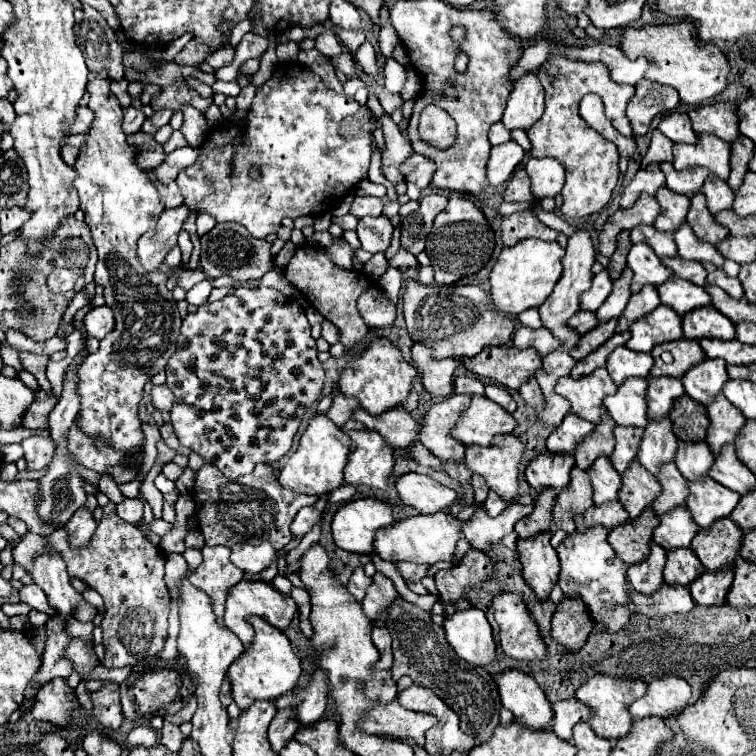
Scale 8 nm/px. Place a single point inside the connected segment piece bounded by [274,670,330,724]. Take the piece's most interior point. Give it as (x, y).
(308, 704)

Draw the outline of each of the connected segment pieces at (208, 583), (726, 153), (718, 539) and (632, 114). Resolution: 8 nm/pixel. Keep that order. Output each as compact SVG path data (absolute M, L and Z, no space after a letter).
M204 546L202 552L204 562L188 576L188 580L198 588L202 588L212 598L214 612L222 620L228 588L238 584L244 572L230 562L230 548L226 546L214 546L214 548Z
M698 134L696 144L676 144L674 146L674 162L676 170L704 166L714 172L718 178L728 180L730 174L730 144L718 140L716 136Z
M726 516L716 520L710 528L700 528L690 548L700 558L706 570L722 570L730 566L740 550L742 530Z
M642 78L636 84L636 94L626 108L626 116L630 120L634 134L636 136L646 134L654 116L674 110L678 106L678 102L680 102L680 98L674 88Z

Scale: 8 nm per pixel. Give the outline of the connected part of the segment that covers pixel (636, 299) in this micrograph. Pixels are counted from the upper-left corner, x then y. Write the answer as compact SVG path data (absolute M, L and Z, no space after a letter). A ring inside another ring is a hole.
M646 284L640 292L632 294L630 304L626 306L626 312L622 312L622 316L618 318L616 324L616 332L624 332L630 328L630 324L642 316L646 316L648 312L652 312L656 306L660 304L660 296L658 290L650 284Z

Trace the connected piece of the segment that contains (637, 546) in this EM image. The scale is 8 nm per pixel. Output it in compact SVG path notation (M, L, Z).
M646 508L646 512L642 512L642 516L636 520L628 520L626 524L612 528L608 532L608 542L624 564L638 564L650 552L652 530L656 526L658 516L652 512L652 508Z

